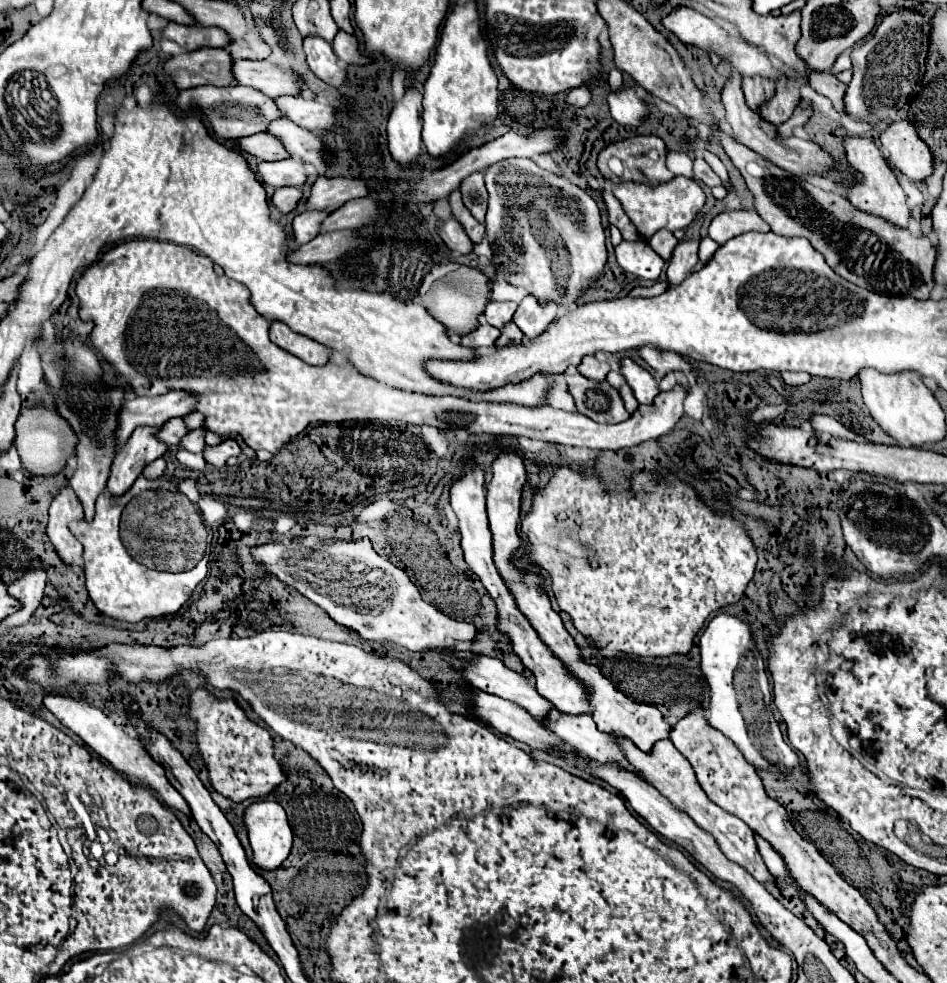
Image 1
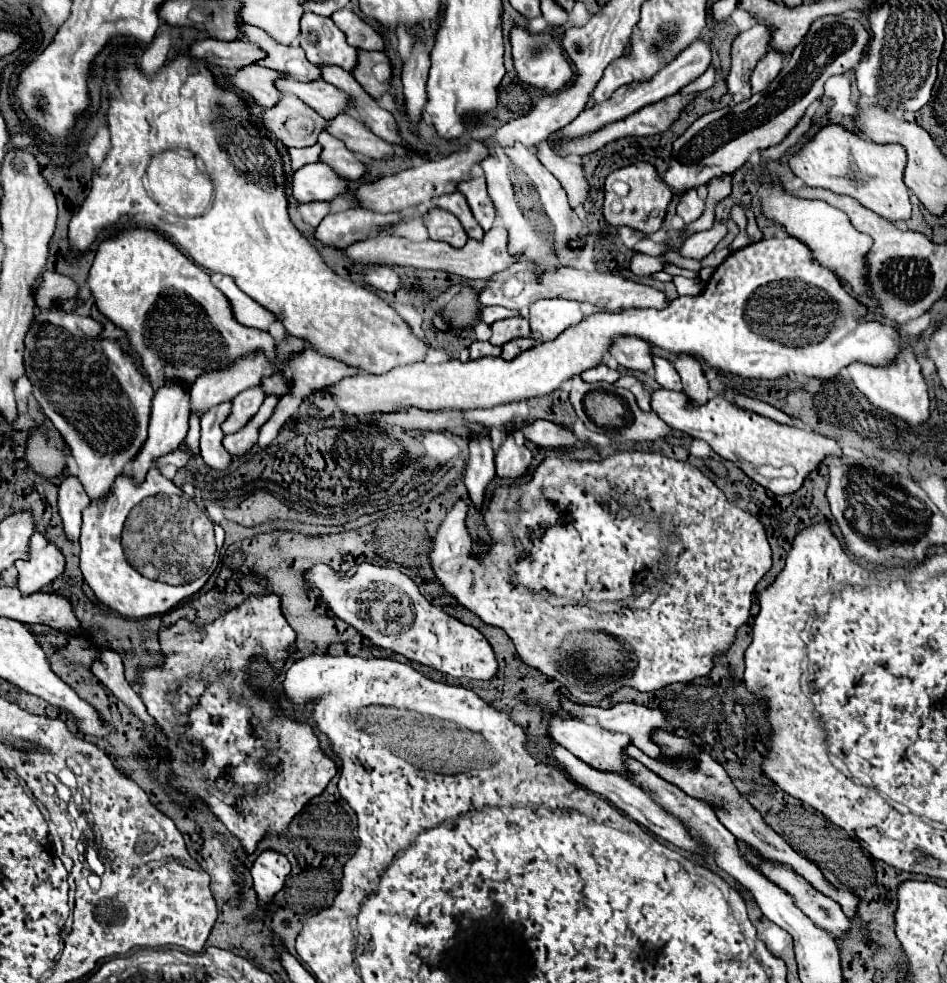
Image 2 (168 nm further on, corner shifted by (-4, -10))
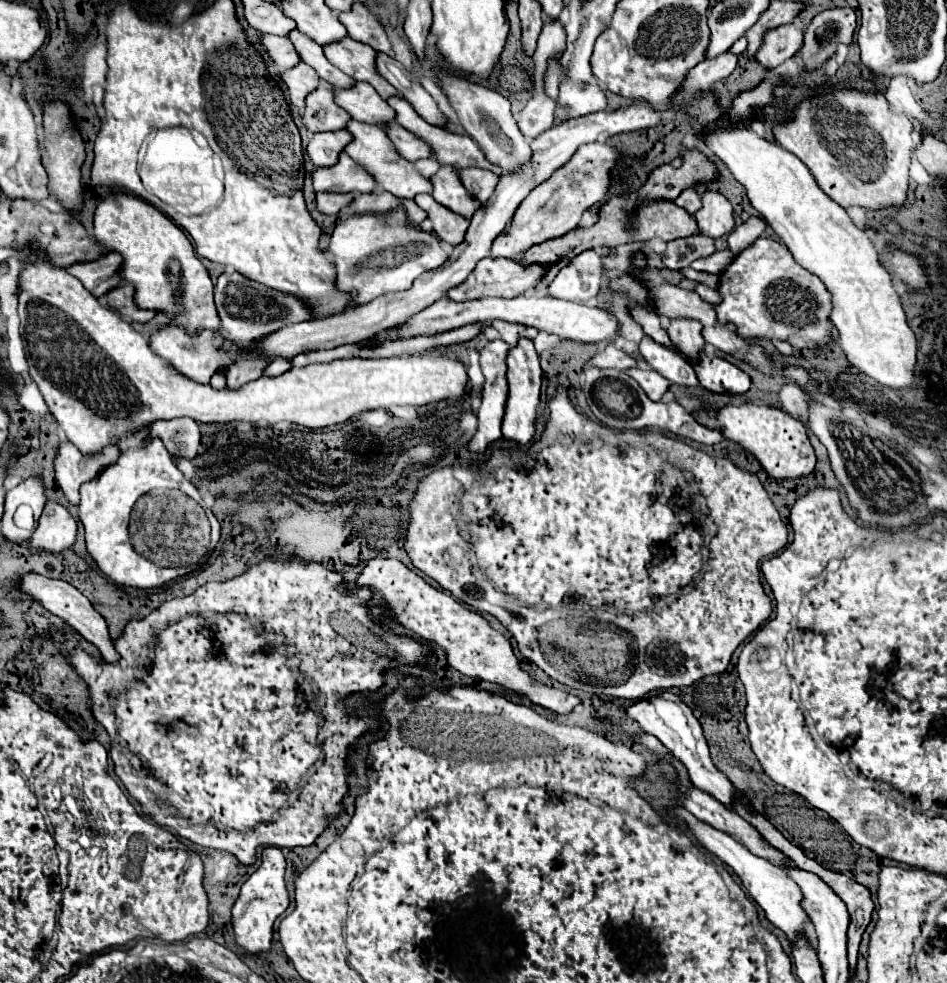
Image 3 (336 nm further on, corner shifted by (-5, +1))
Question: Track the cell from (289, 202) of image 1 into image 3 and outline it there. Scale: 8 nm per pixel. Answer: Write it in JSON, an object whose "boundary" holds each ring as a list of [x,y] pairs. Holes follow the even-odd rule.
{"boundary":[[[320,192],[316,194],[316,202],[318,202],[318,210],[322,214],[338,214],[344,206],[348,206],[352,202],[354,194],[334,194],[334,192]]]}

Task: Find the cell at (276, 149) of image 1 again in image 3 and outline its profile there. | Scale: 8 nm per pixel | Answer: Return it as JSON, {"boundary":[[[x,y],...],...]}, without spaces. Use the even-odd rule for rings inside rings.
{"boundary":[[[338,130],[338,132],[318,132],[308,144],[308,154],[314,162],[314,166],[326,168],[334,166],[338,162],[340,152],[352,142],[352,134],[348,130]]]}

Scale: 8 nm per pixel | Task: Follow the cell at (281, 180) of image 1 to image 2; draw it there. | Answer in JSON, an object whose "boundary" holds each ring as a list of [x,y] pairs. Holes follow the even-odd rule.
{"boundary":[[[309,163],[291,175],[291,195],[299,203],[331,201],[343,193],[347,181],[337,177],[325,163]]]}

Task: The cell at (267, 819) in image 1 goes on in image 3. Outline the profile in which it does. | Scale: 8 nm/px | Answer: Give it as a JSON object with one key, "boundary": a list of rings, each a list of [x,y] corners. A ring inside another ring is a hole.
{"boundary":[[[264,848],[262,864],[258,870],[244,882],[234,906],[232,906],[232,928],[236,936],[236,944],[244,948],[248,954],[258,956],[270,952],[272,948],[272,926],[274,920],[288,908],[290,898],[284,882],[286,860],[278,848]]]}

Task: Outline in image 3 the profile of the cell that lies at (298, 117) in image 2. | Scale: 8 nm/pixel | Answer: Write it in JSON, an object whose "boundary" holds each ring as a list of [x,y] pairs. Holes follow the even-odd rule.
{"boundary":[[[320,82],[318,90],[306,98],[306,108],[302,112],[302,120],[308,130],[324,132],[324,130],[344,130],[352,116],[334,102],[334,90],[328,82]]]}

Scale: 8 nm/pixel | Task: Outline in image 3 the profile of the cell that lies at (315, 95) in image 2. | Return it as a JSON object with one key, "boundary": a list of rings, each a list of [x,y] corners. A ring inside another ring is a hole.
{"boundary":[[[356,82],[356,86],[346,88],[346,90],[334,88],[334,92],[336,92],[338,106],[342,106],[346,112],[350,112],[350,116],[358,122],[386,126],[394,120],[396,112],[366,82]]]}

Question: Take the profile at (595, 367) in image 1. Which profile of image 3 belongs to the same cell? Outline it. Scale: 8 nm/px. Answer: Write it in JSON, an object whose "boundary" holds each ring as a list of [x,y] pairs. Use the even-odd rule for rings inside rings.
{"boundary":[[[606,344],[606,348],[598,352],[590,362],[598,368],[616,368],[616,370],[628,370],[636,366],[636,360],[624,350],[616,348],[614,344]]]}

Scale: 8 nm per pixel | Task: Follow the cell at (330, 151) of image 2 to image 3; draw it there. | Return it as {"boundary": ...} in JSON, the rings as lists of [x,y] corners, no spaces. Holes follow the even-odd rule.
{"boundary":[[[350,122],[350,126],[346,126],[346,130],[350,130],[354,134],[354,142],[350,142],[350,146],[346,146],[346,154],[350,154],[350,158],[354,158],[360,166],[364,166],[374,180],[390,194],[394,194],[396,198],[414,198],[416,194],[422,192],[432,192],[432,182],[428,178],[424,178],[412,162],[408,162],[406,158],[402,158],[394,144],[390,142],[390,138],[386,136],[384,130],[380,130],[378,126],[366,126],[364,122]]]}

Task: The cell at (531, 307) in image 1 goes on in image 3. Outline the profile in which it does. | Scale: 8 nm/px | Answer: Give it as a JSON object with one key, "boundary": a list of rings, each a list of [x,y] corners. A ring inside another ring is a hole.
{"boundary":[[[588,250],[570,258],[570,264],[564,266],[548,286],[548,292],[550,296],[562,300],[586,302],[598,294],[602,276],[604,276],[602,256],[594,250]]]}

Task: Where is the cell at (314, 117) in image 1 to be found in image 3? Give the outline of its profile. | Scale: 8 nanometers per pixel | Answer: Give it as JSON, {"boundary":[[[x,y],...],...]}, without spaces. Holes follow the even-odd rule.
{"boundary":[[[384,126],[384,130],[388,132],[388,138],[394,142],[396,150],[410,162],[416,162],[420,158],[434,158],[432,148],[418,136],[414,136],[412,132],[408,132],[402,126]]]}

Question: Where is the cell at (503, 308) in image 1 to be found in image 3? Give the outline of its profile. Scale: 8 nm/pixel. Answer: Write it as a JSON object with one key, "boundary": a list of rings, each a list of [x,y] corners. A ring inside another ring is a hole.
{"boundary":[[[494,320],[492,326],[500,332],[500,338],[504,342],[508,342],[510,346],[516,346],[520,338],[530,338],[534,340],[538,330],[536,328],[528,328],[524,324],[510,324],[510,322],[504,322],[504,320]]]}

